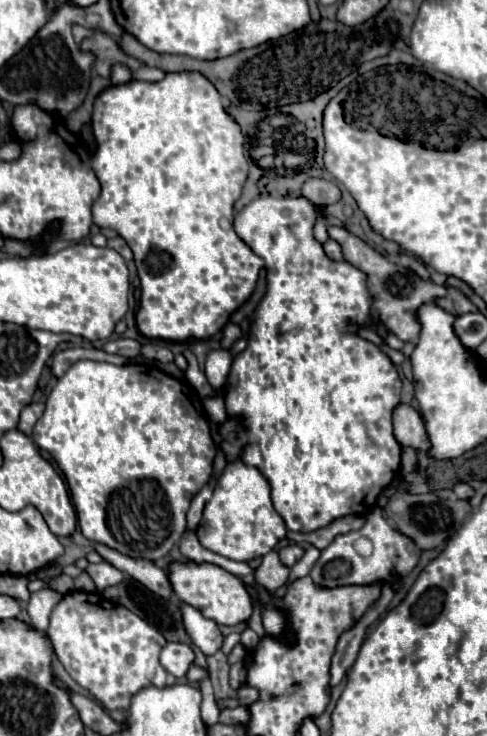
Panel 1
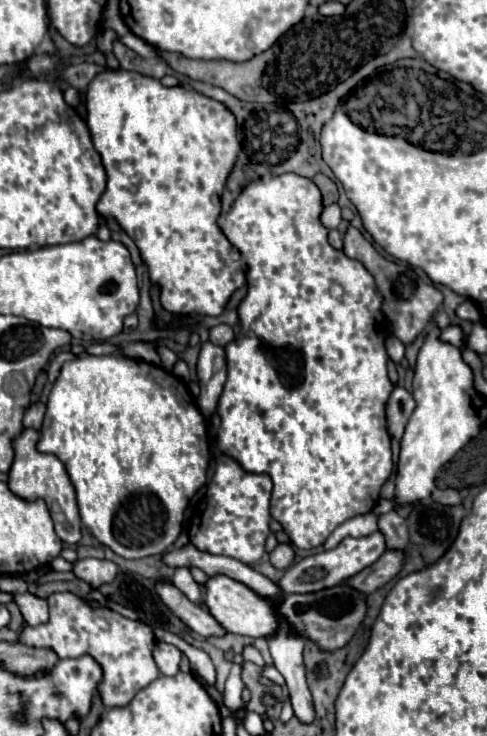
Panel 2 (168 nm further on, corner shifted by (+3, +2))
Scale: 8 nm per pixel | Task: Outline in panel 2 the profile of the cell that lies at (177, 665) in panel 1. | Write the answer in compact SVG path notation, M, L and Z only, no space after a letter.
M158 642L154 648L154 660L158 664L158 670L164 676L174 676L178 672L180 660L182 660L182 652L166 642Z

